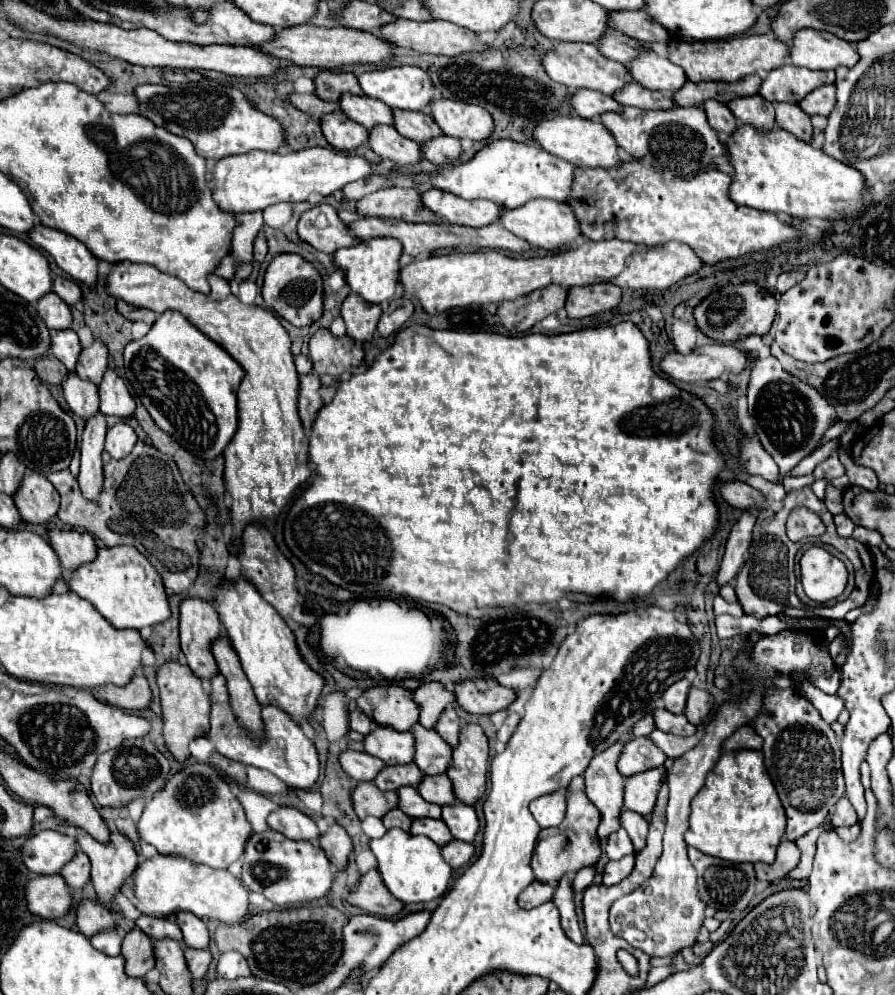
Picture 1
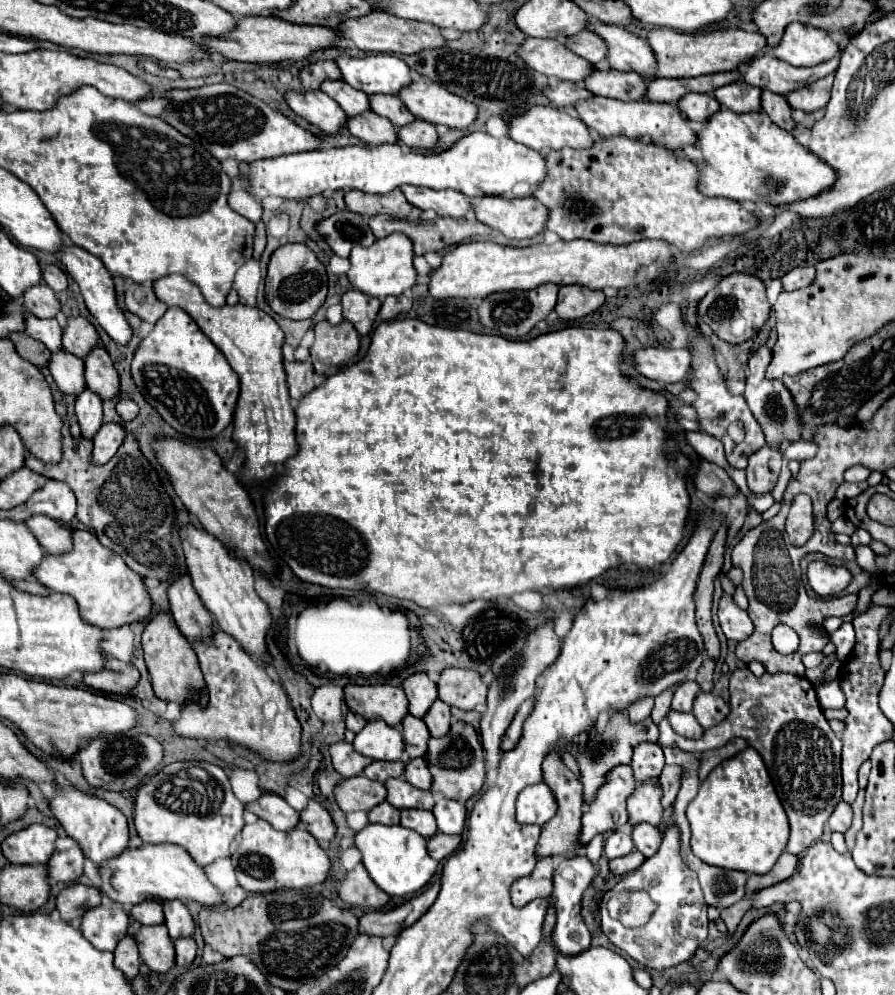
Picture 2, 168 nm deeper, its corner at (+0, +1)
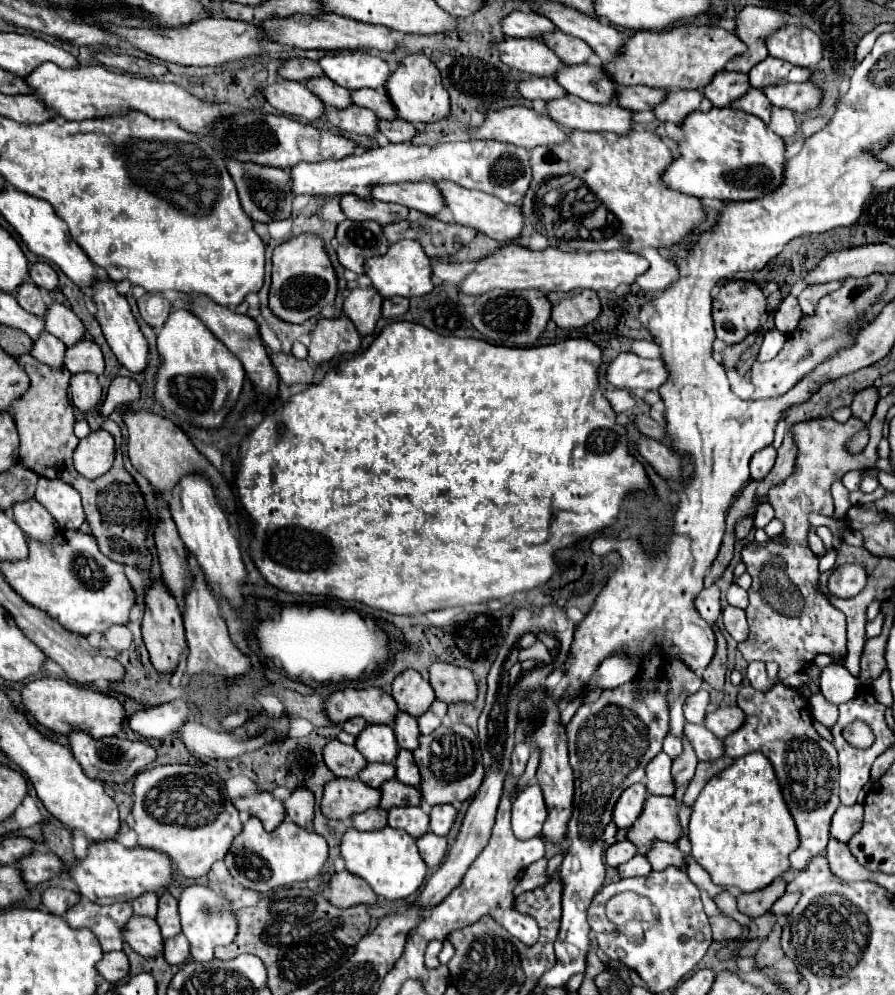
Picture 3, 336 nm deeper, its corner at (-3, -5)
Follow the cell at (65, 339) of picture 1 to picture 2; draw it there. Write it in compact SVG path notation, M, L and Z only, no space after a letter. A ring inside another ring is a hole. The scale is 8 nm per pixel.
M27 313L25 319L27 319L27 333L33 339L45 343L51 353L63 349L61 347L61 333L63 333L63 329L57 323L57 319L39 319L39 317L31 315L31 313Z

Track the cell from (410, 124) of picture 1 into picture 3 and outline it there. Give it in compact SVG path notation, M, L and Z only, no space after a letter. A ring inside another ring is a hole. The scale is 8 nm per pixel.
M358 89L356 93L350 93L350 97L352 97L354 105L374 111L378 119L394 119L396 117L396 109L392 107L384 89Z

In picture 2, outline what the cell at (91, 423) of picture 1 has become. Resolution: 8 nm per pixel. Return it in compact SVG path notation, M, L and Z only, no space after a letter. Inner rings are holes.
M89 389L83 391L77 401L75 401L75 415L81 427L81 437L91 439L93 433L99 431L103 425L103 409L101 409L101 399L91 393Z

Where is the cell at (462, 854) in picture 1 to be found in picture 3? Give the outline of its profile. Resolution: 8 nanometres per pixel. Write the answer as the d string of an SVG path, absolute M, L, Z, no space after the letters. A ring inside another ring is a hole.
M426 833L424 837L416 839L416 845L418 845L420 857L424 859L424 863L428 867L438 867L440 861L444 859L444 855L446 855L446 849L448 849L446 837L440 837L440 835L434 835L434 833Z

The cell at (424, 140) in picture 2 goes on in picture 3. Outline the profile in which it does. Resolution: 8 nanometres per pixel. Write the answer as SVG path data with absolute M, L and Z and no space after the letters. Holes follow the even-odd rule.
M392 119L392 121L378 121L378 131L382 135L386 135L392 143L402 143L402 141L410 141L416 133L416 129L412 127L412 123L402 121L402 119Z

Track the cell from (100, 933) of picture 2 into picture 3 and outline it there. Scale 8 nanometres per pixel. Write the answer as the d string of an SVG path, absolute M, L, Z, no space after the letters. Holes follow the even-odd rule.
M80 897L80 901L64 913L64 919L70 927L90 929L106 953L122 949L122 927L126 925L128 917L132 917L130 903L96 905L84 897Z

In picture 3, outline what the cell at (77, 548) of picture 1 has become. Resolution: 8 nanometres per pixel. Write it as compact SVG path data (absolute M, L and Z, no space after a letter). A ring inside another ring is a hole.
M36 499L16 503L12 507L12 513L14 521L28 537L34 537L38 541L50 541L54 537L56 521L40 503L36 503Z

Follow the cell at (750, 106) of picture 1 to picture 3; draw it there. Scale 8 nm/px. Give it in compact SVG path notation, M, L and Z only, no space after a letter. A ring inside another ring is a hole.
M720 71L720 75L716 75L704 87L704 97L708 97L714 107L728 107L736 97L742 97L748 89L748 75Z

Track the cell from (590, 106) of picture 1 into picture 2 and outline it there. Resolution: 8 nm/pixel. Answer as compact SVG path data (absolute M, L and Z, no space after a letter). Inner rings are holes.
M559 81L555 89L547 89L545 95L549 97L551 107L563 109L563 107L573 107L579 101L585 101L591 95L591 91L585 91L585 87L577 87L575 83L569 81Z

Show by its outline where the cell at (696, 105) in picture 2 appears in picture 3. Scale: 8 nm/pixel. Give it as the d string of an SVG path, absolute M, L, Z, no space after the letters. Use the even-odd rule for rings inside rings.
M670 91L668 97L664 97L664 101L660 101L652 111L660 121L680 123L688 113L708 109L712 109L712 103L698 91Z

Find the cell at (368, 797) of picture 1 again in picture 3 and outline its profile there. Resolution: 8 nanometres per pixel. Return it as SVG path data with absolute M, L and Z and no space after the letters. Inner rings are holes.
M332 779L324 785L324 795L320 803L320 811L328 819L350 819L354 813L362 813L380 803L380 791L364 785L360 779Z

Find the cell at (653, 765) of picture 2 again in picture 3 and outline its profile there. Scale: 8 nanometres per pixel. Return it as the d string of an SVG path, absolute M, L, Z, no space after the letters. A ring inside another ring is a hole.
M658 753L646 767L646 789L650 795L674 797L676 783L670 773L672 759L666 753Z

